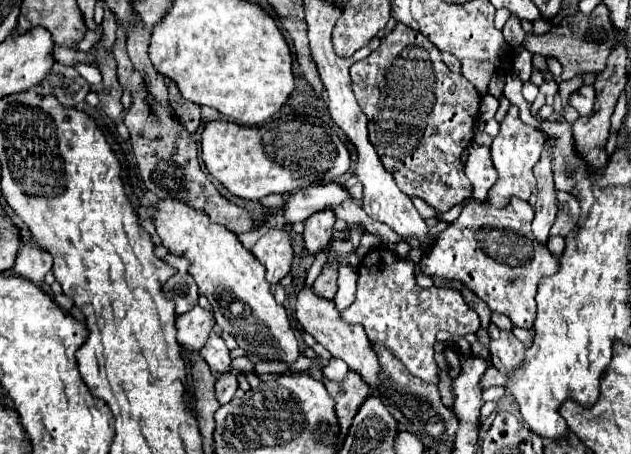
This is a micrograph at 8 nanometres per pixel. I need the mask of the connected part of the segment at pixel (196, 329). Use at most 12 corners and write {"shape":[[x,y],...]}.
{"shape":[[201,306],[177,318],[179,346],[199,352],[215,318]]}

